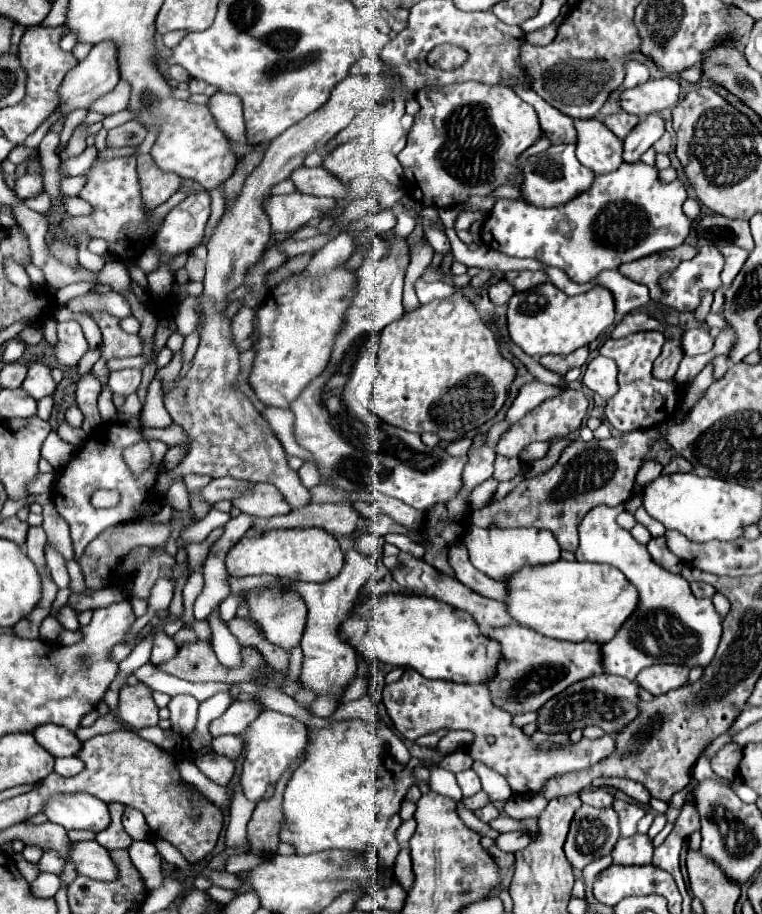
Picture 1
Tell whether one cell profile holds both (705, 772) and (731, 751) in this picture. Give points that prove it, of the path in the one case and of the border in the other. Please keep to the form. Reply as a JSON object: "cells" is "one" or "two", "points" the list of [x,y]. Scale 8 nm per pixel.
{"cells":"two","points":[[711,761],[712,771],[714,771],[714,773],[716,773],[718,777],[726,779],[726,781],[731,782]]}

